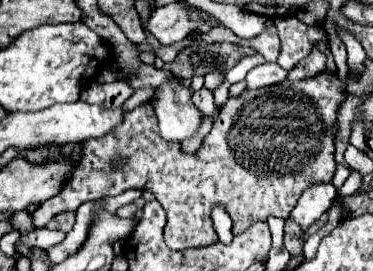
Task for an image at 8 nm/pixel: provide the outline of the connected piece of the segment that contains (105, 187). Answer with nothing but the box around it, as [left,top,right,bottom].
[33,70,347,250]

